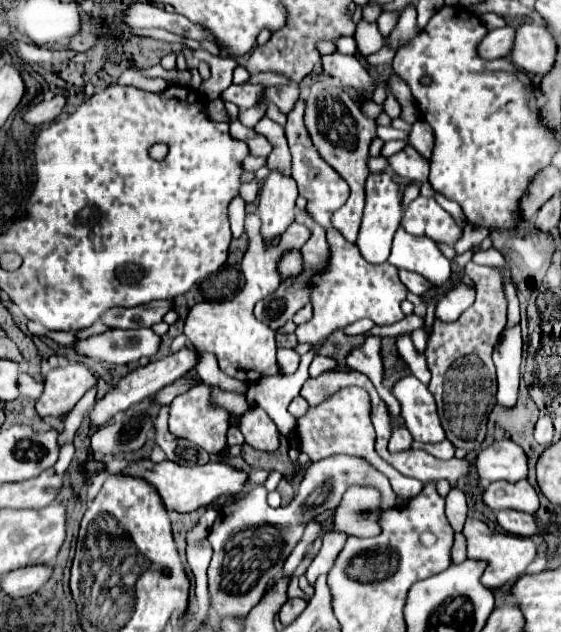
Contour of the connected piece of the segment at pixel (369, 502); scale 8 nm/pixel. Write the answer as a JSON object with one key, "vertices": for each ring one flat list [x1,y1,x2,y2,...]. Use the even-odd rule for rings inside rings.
{"vertices":[[348,489,348,493,344,493,344,501,334,513,334,529,346,535,374,537,380,533,376,523,376,517,380,515,378,503,380,493,376,489]]}

